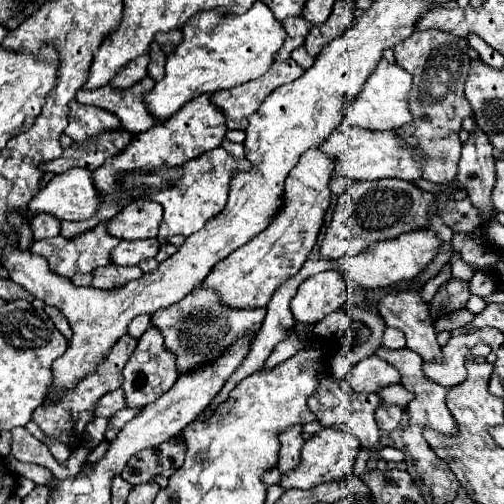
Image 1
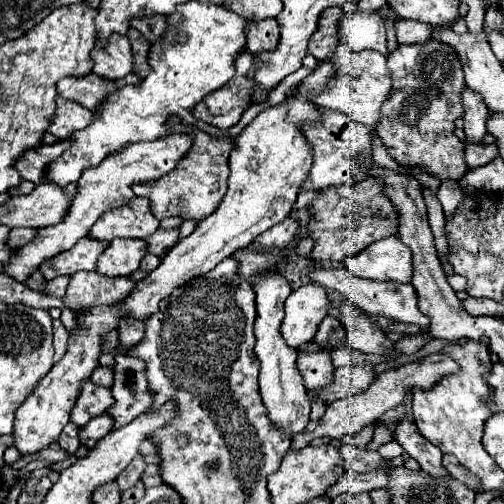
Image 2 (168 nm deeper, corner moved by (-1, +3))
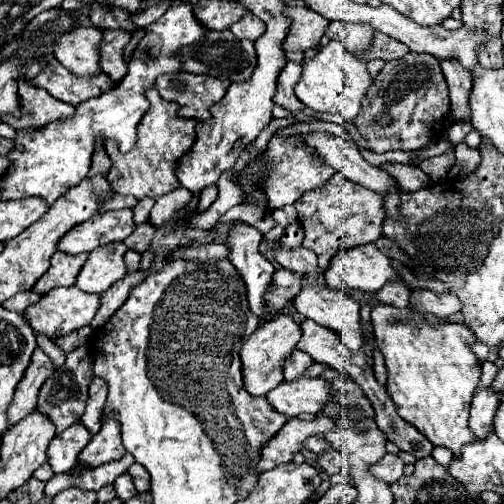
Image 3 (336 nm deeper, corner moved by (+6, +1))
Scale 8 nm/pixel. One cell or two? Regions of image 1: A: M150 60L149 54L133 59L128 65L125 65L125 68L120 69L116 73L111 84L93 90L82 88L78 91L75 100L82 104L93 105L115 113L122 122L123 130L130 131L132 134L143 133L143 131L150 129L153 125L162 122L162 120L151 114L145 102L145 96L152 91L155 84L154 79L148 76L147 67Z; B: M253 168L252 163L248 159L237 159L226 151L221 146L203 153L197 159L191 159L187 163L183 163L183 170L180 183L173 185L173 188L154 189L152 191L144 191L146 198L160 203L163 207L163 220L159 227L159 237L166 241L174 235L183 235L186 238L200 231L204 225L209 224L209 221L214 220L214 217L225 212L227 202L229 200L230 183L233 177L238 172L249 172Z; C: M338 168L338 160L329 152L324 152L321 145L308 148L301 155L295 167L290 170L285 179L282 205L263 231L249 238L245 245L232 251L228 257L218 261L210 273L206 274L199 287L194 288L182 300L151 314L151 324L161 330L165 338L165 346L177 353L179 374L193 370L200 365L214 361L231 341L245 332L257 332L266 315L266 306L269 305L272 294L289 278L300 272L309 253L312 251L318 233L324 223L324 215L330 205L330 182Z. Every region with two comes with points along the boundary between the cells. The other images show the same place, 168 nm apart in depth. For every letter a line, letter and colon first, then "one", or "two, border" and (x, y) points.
A: two, border (147, 76), (144, 76), (127, 88), (118, 88), (111, 84)
B: one
C: two, border (199, 287), (209, 288), (216, 295), (218, 301), (227, 307), (234, 309), (265, 308)

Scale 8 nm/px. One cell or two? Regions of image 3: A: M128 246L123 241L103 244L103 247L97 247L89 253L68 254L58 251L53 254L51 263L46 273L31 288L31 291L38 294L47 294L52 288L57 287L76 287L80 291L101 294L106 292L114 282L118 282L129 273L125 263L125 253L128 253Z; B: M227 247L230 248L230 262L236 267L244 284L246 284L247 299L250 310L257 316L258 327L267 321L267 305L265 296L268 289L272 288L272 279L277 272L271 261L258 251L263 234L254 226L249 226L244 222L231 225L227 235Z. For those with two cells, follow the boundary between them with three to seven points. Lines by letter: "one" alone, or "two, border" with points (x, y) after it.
A: two, border (87, 253), (85, 262), (75, 278), (75, 284)
B: one

